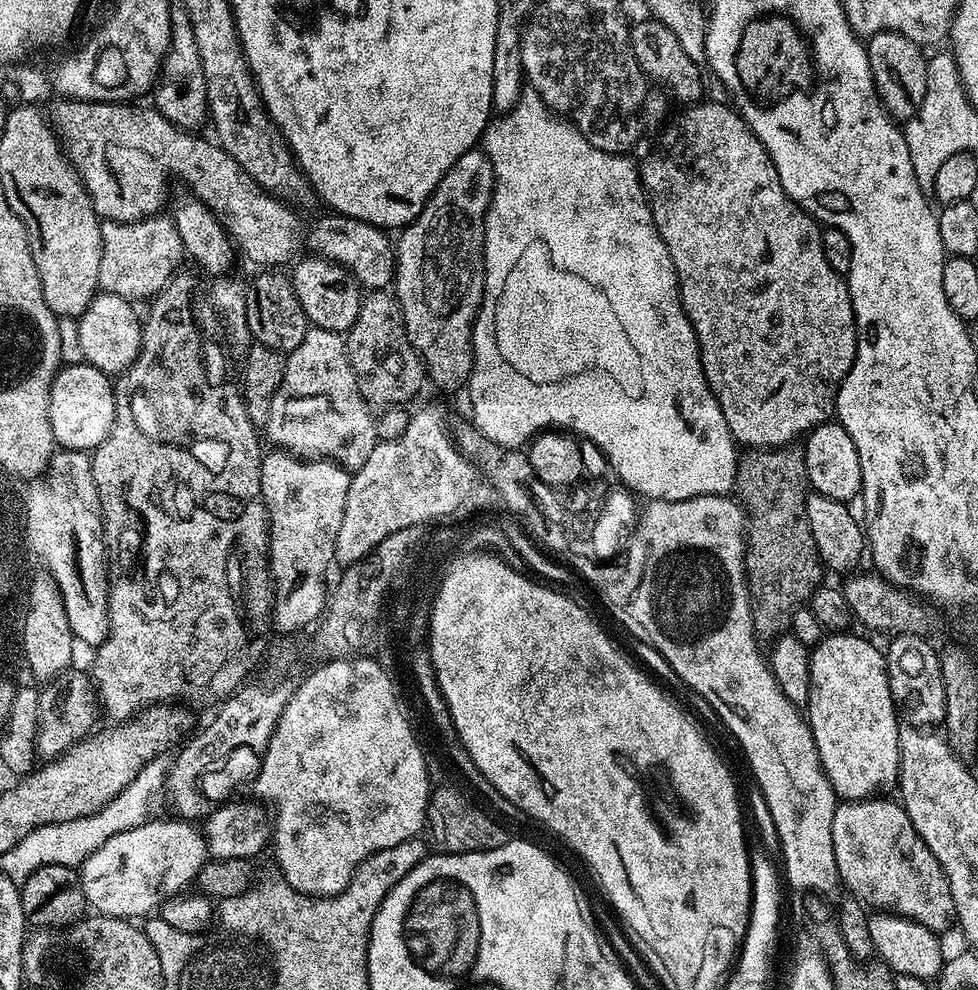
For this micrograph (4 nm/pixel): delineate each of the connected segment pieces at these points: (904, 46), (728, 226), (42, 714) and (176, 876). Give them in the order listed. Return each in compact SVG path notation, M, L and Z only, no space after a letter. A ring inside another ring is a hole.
M876 32L867 37L866 47L868 50L868 61L872 71L872 81L876 87L876 94L884 104L892 119L897 122L907 122L912 116L918 114L919 107L926 98L926 78L929 57L924 56L925 49L915 44L910 38L906 38L897 32Z
M697 102L680 111L684 112L678 113L672 121L667 121L668 129L661 134L660 141L653 146L644 164L642 160L639 165L640 182L644 185L648 204L652 207L654 226L670 250L676 282L680 285L680 305L692 323L700 347L704 377L720 404L732 439L748 450L788 446L795 441L792 440L795 436L803 437L819 424L827 424L833 419L840 384L856 360L856 315L848 293L848 281L841 273L833 270L830 262L826 262L820 241L821 225L788 197L770 154L748 129L748 124L735 107L727 103Z
M72 671L61 672L39 689L36 755L44 762L55 760L97 727L98 700L94 695L94 685L85 673L83 676L80 672Z
M152 818L142 826L120 831L111 835L88 857L85 857L78 870L78 883L85 903L99 915L137 919L149 915L171 895L177 895L186 884L197 879L199 869L206 861L203 833L191 822L179 818L160 820Z

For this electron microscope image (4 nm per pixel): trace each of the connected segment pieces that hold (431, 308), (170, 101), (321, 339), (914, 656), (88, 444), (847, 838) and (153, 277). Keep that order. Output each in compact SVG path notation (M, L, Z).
M479 147L466 150L446 170L426 206L395 241L396 279L394 295L400 310L402 332L424 364L430 384L444 392L456 392L467 385L472 373L472 325L484 298L484 219L492 201L494 170L490 158Z
M183 7L171 9L172 39L168 42L168 52L159 67L159 77L154 84L156 101L154 107L172 125L185 130L200 130L209 119L206 74L202 70L202 58L198 58L198 42L194 42L194 30Z
M309 327L306 338L293 352L287 353L282 374L282 386L270 402L268 420L262 425L263 435L277 449L292 453L301 458L323 458L340 464L343 468L355 470L366 466L366 458L378 443L376 439L376 422L373 409L362 398L354 370L348 361L348 345L339 332L325 328Z
M896 634L886 647L888 685L892 701L896 703L899 715L909 725L927 729L943 725L946 714L946 690L942 686L942 670L937 649L927 644L920 634Z
M87 362L69 364L61 367L60 371L56 373L50 390L50 426L56 443L61 449L73 452L88 452L96 449L106 438L106 434L110 434L110 426L115 417L116 394L109 373L100 372Z
M881 798L837 803L832 837L841 885L872 910L905 916L937 934L944 934L954 920L952 895L946 874L922 842L903 804Z
M157 214L143 220L123 224L118 220L104 220L102 234L102 262L98 266L98 282L103 291L121 296L123 300L139 302L157 296L172 279L185 252L171 215Z

